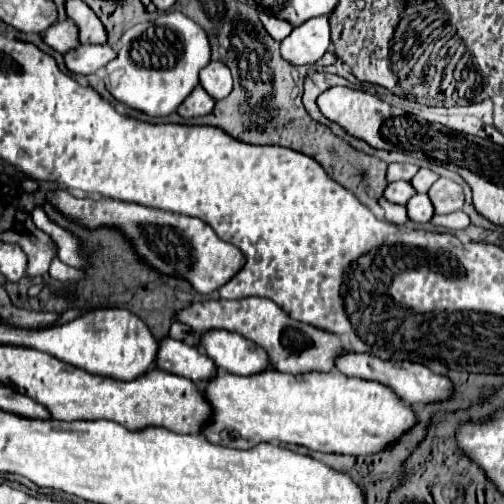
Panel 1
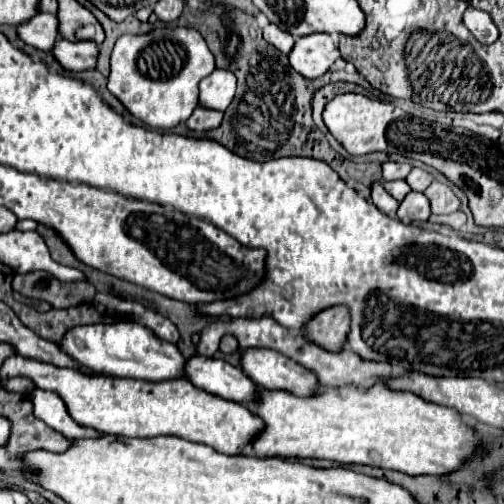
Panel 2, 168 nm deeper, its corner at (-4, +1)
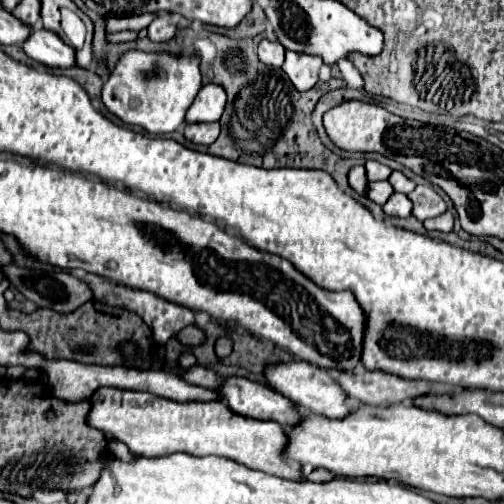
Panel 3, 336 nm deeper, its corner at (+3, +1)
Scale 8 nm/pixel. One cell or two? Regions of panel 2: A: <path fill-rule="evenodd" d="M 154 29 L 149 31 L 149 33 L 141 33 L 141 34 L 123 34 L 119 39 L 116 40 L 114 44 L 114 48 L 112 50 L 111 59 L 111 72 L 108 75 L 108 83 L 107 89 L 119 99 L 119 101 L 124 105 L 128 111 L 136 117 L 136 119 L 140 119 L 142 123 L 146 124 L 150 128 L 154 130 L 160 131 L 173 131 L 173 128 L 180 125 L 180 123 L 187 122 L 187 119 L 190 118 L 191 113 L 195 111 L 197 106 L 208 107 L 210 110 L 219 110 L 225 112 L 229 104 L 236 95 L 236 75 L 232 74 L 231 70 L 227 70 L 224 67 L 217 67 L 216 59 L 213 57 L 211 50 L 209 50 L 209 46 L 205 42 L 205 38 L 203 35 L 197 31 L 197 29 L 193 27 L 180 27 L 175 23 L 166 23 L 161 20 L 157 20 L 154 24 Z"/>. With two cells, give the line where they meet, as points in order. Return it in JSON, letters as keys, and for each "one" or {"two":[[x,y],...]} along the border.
{"A":{"two":[[217,67],[198,84],[199,105]]}}

